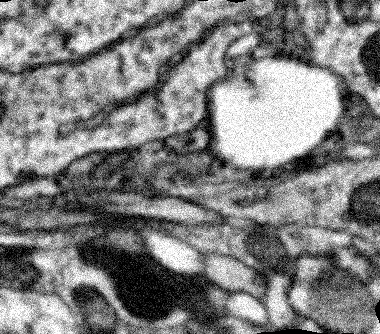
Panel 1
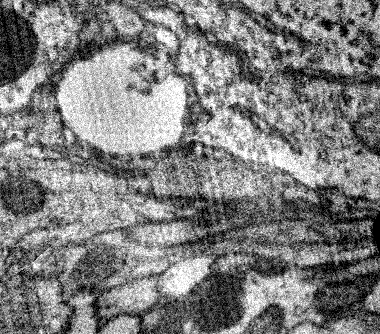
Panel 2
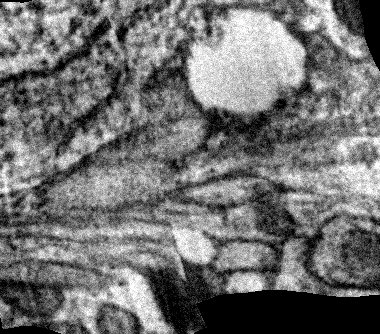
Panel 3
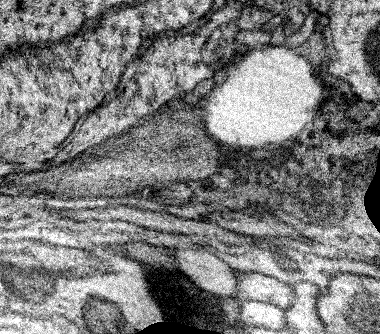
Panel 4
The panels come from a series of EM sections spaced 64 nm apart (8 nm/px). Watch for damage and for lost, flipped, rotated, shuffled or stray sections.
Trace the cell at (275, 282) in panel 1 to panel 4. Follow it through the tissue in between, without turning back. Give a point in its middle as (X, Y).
(302, 319)

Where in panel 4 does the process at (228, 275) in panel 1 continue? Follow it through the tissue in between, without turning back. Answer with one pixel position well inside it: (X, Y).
(258, 287)

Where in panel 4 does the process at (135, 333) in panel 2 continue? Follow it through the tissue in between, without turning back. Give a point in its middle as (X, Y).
(254, 314)

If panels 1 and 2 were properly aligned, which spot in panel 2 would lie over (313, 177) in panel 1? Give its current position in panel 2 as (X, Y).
(83, 170)

